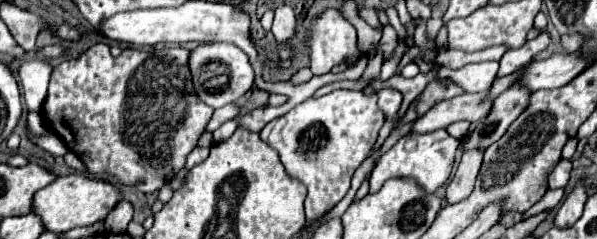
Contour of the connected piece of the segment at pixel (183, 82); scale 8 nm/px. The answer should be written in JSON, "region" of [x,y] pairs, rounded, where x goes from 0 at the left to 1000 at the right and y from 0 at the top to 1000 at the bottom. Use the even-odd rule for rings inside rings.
{"region":[[[161,184],[154,201],[147,201],[141,226],[134,226],[127,251],[111,251],[104,259],[101,276],[94,276],[87,293],[87,318],[84,318],[84,368],[80,368],[80,410],[70,444],[74,460],[74,502],[77,502],[77,527],[97,561],[107,603],[147,695],[147,720],[151,728],[181,728],[188,745],[194,745],[201,770],[208,778],[218,778],[218,787],[228,787],[235,803],[265,803],[271,787],[271,770],[285,745],[281,728],[291,728],[298,720],[308,686],[312,686],[312,653],[328,619],[328,594],[332,577],[338,569],[352,485],[355,485],[355,452],[338,435],[332,418],[332,402],[325,393],[325,368],[322,368],[322,343],[318,343],[318,293],[315,293],[315,209],[312,201],[275,201],[275,209],[261,209],[261,218],[235,218],[235,209],[224,209],[224,201],[208,201],[204,226],[198,243],[191,243],[184,226],[184,201],[178,184]]]}

